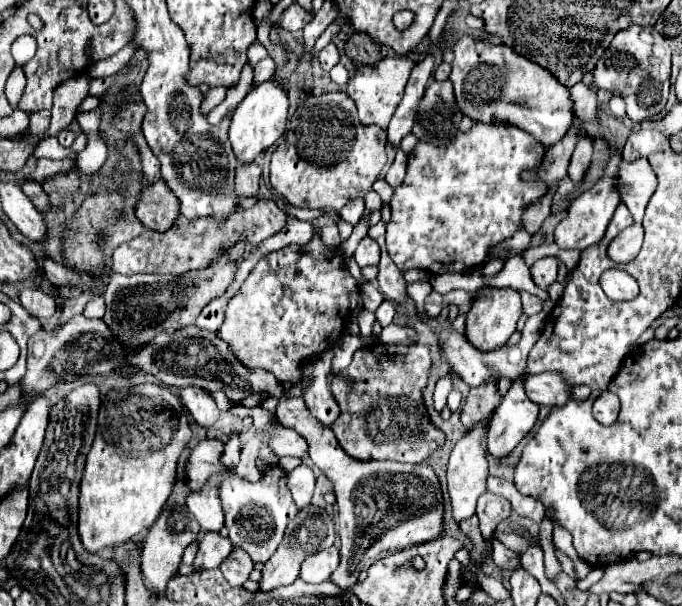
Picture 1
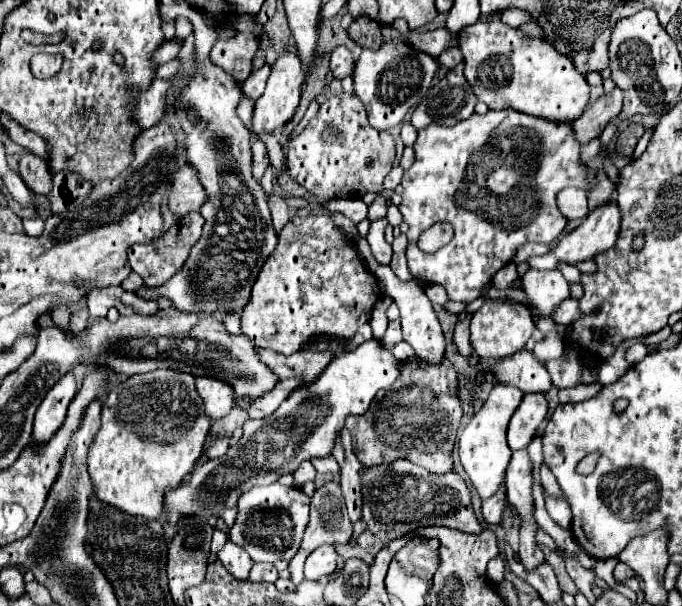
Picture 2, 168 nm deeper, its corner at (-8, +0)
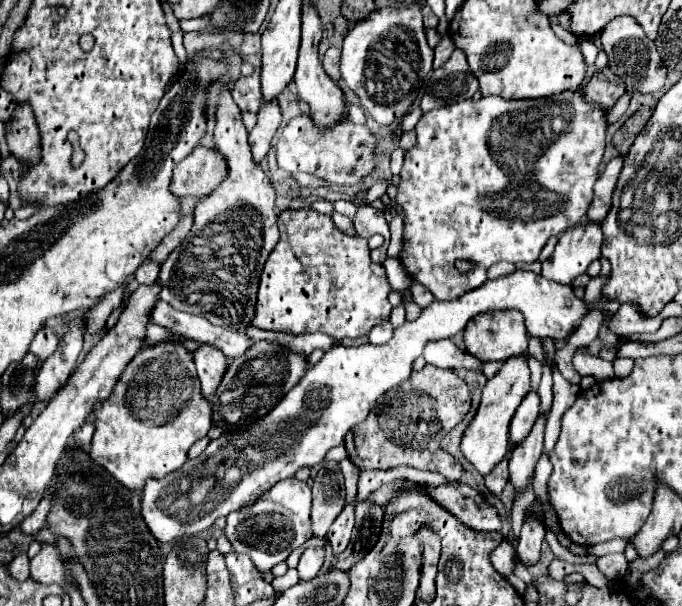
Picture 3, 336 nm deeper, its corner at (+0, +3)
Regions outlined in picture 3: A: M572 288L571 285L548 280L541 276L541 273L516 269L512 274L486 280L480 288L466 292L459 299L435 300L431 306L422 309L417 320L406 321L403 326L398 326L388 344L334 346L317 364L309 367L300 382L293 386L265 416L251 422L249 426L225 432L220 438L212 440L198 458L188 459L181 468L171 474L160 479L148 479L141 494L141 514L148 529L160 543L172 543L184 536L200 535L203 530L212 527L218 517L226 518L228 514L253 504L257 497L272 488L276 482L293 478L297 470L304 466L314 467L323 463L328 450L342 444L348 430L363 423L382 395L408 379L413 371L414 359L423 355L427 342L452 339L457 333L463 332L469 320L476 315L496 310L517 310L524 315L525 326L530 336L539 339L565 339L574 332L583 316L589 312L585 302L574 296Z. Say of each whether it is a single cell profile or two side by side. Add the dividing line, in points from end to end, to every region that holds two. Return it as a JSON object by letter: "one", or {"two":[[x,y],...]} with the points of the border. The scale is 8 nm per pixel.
{"A":"one"}

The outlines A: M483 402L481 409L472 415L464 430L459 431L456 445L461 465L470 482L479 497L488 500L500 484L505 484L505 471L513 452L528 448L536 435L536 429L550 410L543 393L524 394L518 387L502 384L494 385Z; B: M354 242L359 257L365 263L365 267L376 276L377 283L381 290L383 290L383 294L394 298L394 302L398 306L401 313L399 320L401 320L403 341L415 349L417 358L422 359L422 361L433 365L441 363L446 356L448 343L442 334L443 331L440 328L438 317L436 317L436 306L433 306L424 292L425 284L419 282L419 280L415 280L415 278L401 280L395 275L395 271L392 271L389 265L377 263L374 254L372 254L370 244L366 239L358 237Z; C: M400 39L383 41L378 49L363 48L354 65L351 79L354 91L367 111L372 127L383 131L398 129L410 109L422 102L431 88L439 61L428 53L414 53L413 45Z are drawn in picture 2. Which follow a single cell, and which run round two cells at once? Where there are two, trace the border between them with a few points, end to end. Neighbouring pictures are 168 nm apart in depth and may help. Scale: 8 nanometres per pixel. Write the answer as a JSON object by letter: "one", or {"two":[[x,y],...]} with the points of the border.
{"A":{"two":[[525,394],[511,415],[506,429],[506,442],[513,451]]},"B":"one","C":"one"}

